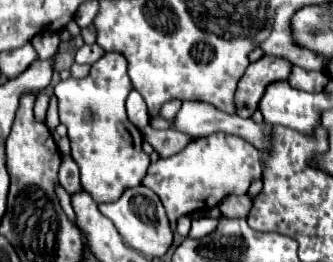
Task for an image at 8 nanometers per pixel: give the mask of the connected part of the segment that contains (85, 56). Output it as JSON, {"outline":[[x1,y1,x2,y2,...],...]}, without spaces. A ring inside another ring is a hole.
{"outline":[[92,44,92,46,82,46,78,52,76,52,76,62,78,64,94,64,96,60,100,60,104,54,104,50,98,46,98,44]]}

